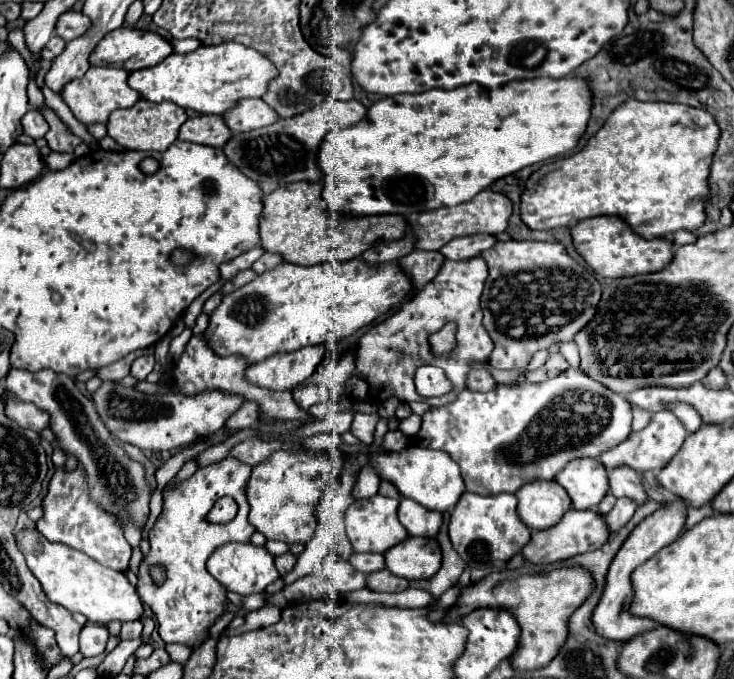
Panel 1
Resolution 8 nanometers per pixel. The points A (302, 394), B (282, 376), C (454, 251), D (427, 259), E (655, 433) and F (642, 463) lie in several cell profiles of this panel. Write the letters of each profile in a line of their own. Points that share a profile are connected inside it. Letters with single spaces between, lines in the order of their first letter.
A
B
C
D
E F

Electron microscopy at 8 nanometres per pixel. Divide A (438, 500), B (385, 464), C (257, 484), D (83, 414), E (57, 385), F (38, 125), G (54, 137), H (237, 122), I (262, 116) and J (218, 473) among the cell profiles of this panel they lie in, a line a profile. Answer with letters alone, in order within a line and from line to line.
A B
C
D E
F
G
H I
J

